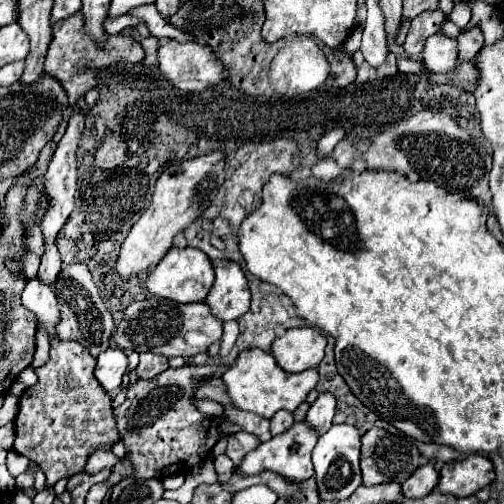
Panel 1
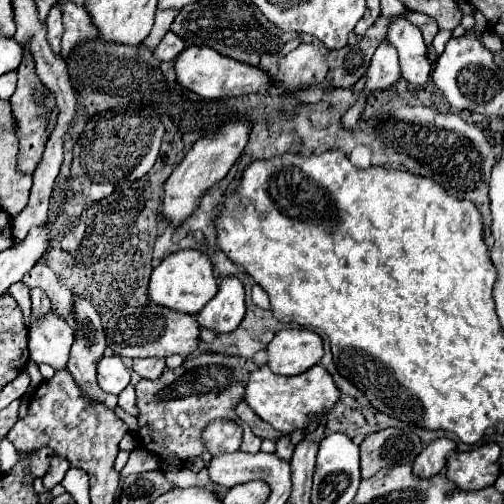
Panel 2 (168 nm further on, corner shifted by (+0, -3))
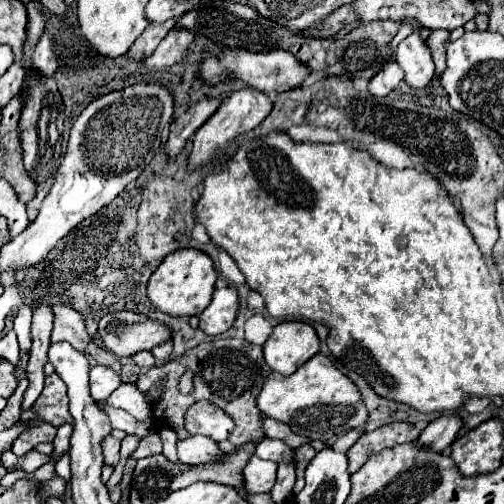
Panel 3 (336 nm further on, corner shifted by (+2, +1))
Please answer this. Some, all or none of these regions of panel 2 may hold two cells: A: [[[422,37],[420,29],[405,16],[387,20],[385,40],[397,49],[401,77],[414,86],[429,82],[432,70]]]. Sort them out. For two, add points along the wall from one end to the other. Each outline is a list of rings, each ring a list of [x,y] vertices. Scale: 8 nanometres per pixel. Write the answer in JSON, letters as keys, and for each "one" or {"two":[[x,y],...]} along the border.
{"A":"one"}

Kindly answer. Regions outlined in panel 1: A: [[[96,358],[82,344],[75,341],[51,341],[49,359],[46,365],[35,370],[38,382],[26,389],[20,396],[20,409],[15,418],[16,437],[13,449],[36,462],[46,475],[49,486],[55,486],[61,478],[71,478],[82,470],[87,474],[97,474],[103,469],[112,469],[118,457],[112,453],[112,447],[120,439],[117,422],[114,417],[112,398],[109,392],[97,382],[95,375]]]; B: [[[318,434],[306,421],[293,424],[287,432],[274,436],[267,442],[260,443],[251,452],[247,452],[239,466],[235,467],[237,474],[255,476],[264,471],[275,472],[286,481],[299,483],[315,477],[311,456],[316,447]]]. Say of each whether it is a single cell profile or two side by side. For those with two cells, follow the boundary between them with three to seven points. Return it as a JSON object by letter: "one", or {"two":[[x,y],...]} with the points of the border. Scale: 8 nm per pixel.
{"A":{"two":[[110,451],[108,449],[98,449],[85,462],[84,470]]},"B":"one"}

